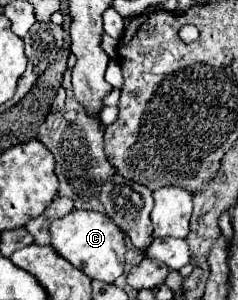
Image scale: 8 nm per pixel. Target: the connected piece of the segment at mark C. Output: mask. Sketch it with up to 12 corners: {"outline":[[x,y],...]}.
{"outline":[[106,214],[50,224],[54,250],[86,276],[124,272],[126,234]]}

